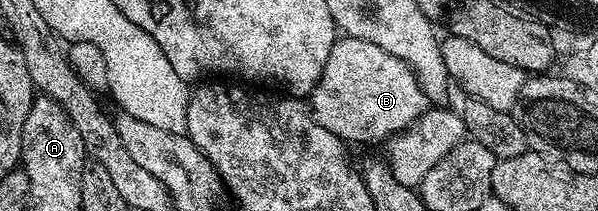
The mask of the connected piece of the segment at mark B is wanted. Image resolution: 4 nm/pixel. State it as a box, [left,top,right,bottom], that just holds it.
[308,37,428,145]

